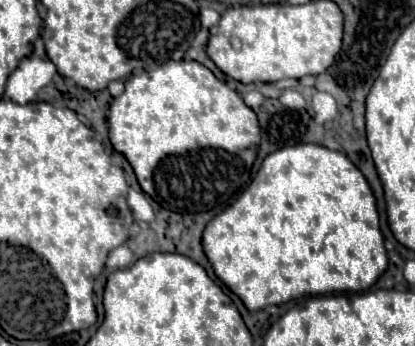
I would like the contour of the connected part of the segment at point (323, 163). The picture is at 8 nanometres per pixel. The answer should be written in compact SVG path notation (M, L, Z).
M294 145L294 147L286 147L280 151L270 153L268 157L264 157L256 177L252 179L252 183L244 189L244 193L236 199L236 203L232 203L230 207L226 207L226 211L218 213L204 229L202 235L202 247L204 253L216 273L216 277L234 293L242 299L244 307L248 311L258 311L266 305L280 305L284 301L290 299L300 299L304 295L328 295L328 293L356 293L362 289L368 289L386 269L388 265L388 257L386 257L386 249L384 249L384 239L378 227L378 211L376 211L376 201L374 195L368 187L368 181L364 179L364 175L352 165L352 161L340 153L340 151L330 151L322 145Z

